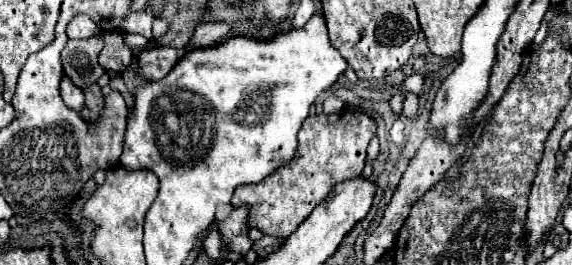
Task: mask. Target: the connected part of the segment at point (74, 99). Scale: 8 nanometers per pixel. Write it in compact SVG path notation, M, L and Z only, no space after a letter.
M66 74L62 76L62 82L60 82L60 94L62 94L66 106L70 106L76 112L82 110L82 106L84 106L84 94L82 94L80 88L76 88L76 84L72 84L72 80Z

